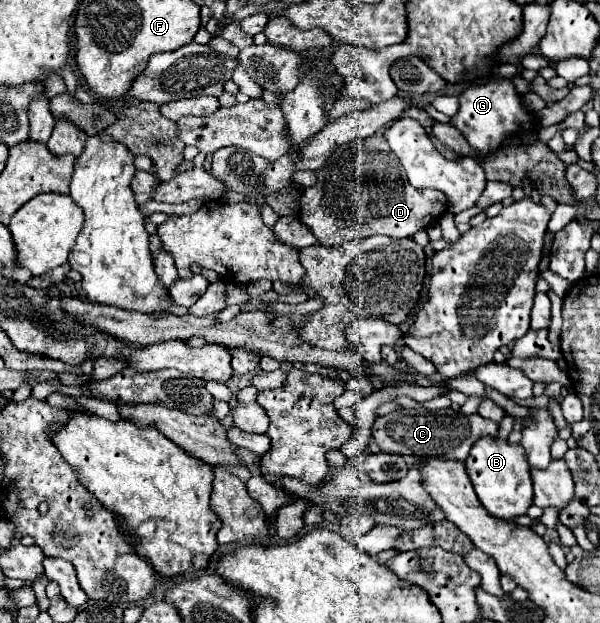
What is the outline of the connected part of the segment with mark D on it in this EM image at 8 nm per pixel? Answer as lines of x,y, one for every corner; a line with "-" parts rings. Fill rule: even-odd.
383,130
367,140
353,140
353,146
339,146
327,164
319,168
317,182
301,192
299,198
299,220
315,234
319,244
337,246
349,240
363,240
375,234
385,234
391,238
411,238
417,230
425,230
437,218
447,212
447,198
439,190
415,190
407,184
407,178
401,170
397,170
397,158
391,154

